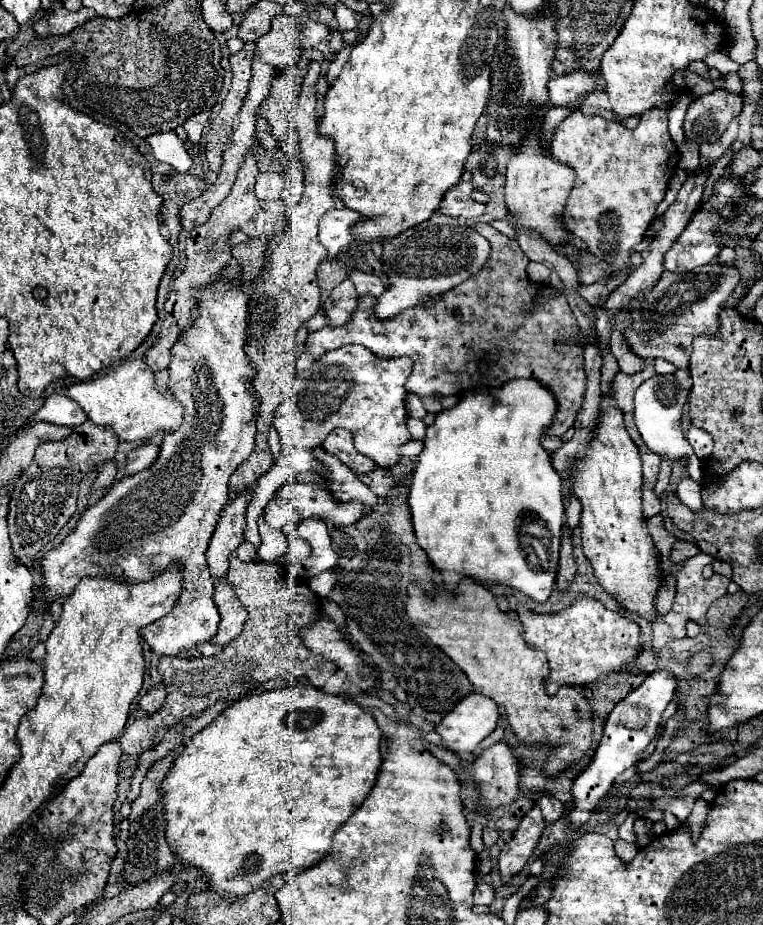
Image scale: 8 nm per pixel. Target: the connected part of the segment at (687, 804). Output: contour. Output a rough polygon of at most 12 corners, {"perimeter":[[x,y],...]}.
{"perimeter":[[659,798],[653,806],[671,810],[685,824],[695,798]]}

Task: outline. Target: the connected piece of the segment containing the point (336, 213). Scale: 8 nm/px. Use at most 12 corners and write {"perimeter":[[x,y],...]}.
{"perimeter":[[335,208],[321,218],[317,240],[331,260],[353,244],[361,216]]}

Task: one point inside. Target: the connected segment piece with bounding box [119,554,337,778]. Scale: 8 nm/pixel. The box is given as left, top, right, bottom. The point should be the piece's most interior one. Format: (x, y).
(278, 601)

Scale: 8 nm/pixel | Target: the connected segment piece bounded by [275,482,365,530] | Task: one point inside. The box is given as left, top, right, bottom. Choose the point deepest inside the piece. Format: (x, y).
(311, 501)

